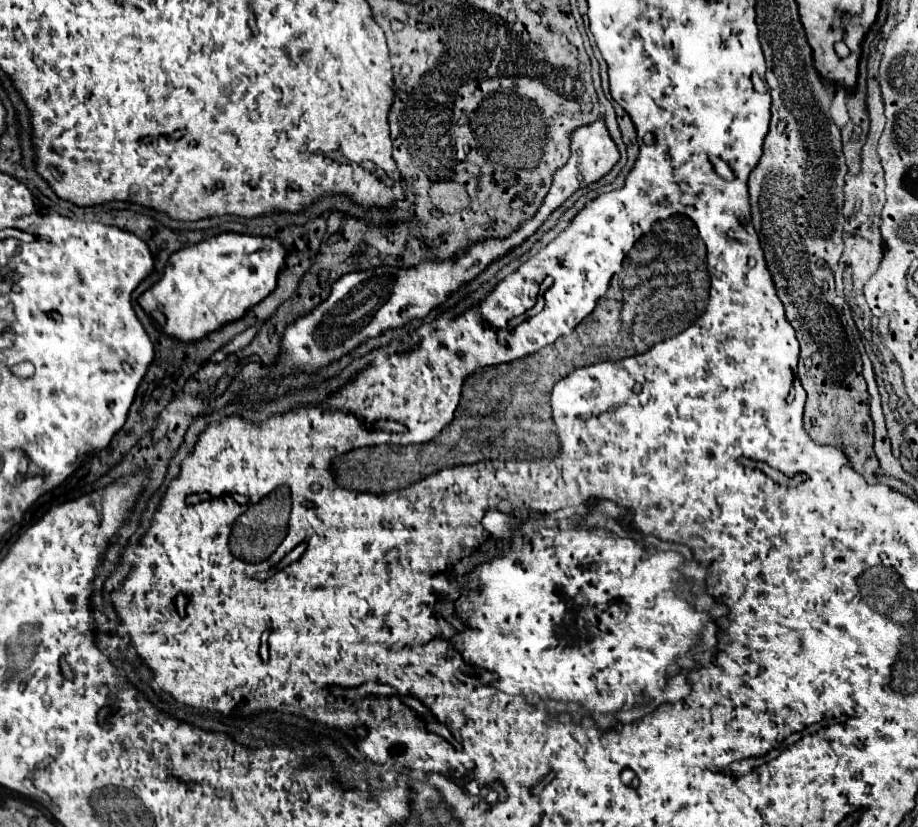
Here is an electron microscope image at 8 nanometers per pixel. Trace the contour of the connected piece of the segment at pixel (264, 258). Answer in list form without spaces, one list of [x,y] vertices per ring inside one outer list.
[[[222,233],[172,253],[160,281],[142,293],[138,303],[146,315],[154,311],[164,315],[164,335],[182,343],[194,343],[226,323],[238,321],[252,305],[270,295],[284,259],[284,245],[272,237]]]

